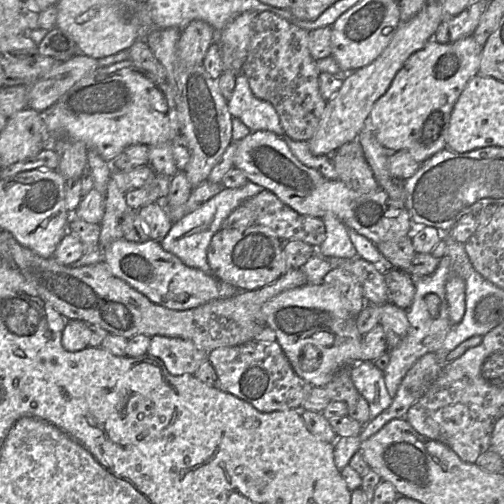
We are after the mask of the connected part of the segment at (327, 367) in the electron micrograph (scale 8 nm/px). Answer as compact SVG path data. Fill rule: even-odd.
M308 283L284 291L262 306L262 314L264 324L276 332L276 341L283 349L295 373L313 387L325 387L341 367L360 362L363 335L357 329L356 317L346 309L340 292L331 286L324 283Z

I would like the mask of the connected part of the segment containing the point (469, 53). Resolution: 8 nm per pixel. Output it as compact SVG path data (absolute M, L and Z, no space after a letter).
M468 36L450 44L440 44L433 38L421 50L413 53L371 109L368 125L377 141L388 152L408 151L421 164L445 149L451 112L468 81L479 73L482 50L483 47L474 37Z

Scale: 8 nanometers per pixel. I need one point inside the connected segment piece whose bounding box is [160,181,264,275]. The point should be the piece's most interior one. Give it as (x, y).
(189, 238)

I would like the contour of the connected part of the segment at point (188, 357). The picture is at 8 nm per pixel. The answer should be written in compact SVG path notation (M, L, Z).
M167 336L152 337L148 354L160 359L173 376L194 375L209 355L192 341Z

